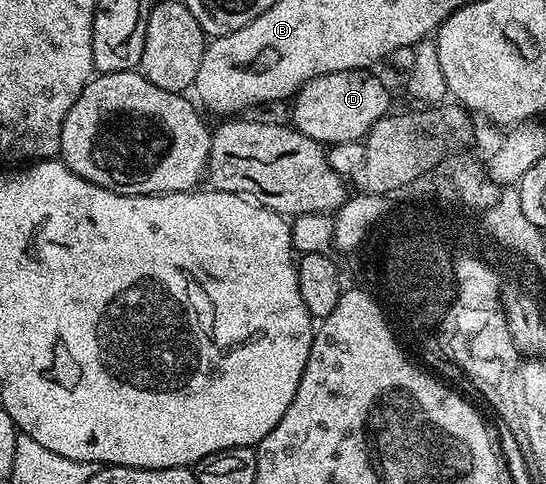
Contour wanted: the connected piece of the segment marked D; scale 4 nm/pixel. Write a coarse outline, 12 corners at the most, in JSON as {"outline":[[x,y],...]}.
{"outline":[[373,72],[314,77],[292,125],[329,147],[362,141],[391,112]]}

